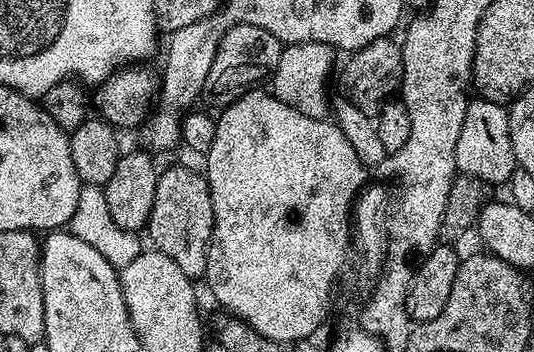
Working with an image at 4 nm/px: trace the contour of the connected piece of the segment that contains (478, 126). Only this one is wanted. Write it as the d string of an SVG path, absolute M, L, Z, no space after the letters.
M475 98L468 103L465 122L457 138L455 167L460 173L481 179L487 186L506 185L515 173L516 162L509 130L509 112L498 100Z

